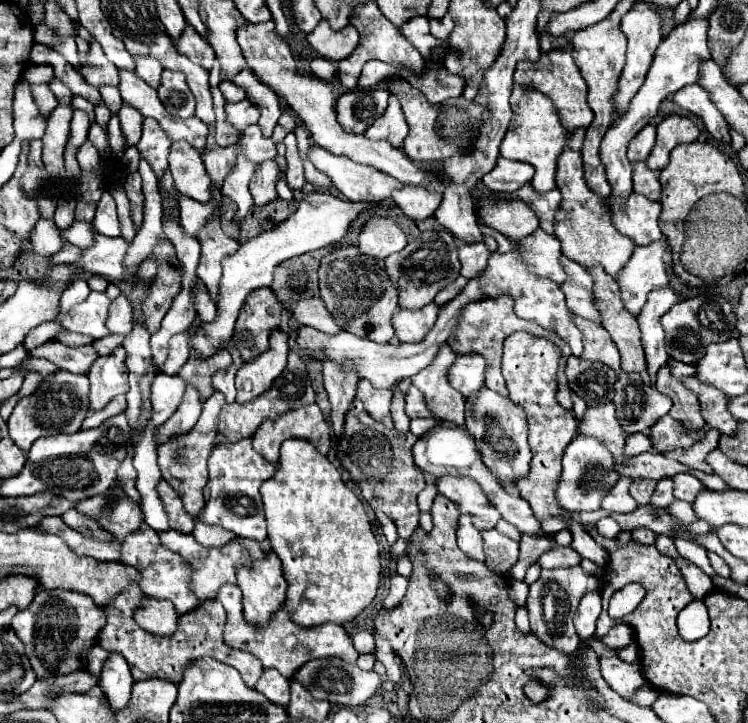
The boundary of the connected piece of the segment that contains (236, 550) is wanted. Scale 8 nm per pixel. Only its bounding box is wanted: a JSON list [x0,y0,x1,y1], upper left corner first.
[160,530,268,600]

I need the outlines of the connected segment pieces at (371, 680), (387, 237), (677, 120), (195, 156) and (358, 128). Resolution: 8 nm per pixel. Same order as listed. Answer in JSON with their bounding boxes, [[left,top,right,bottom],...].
[[294,656,380,706],[358,212,408,260],[646,114,700,170],[168,142,212,202],[336,90,388,134]]

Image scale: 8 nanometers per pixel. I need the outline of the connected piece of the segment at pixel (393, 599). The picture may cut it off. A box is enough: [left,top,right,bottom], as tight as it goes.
[382,572,408,610]

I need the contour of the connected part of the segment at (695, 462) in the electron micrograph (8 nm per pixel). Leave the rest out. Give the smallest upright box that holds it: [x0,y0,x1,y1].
[664,428,720,474]

